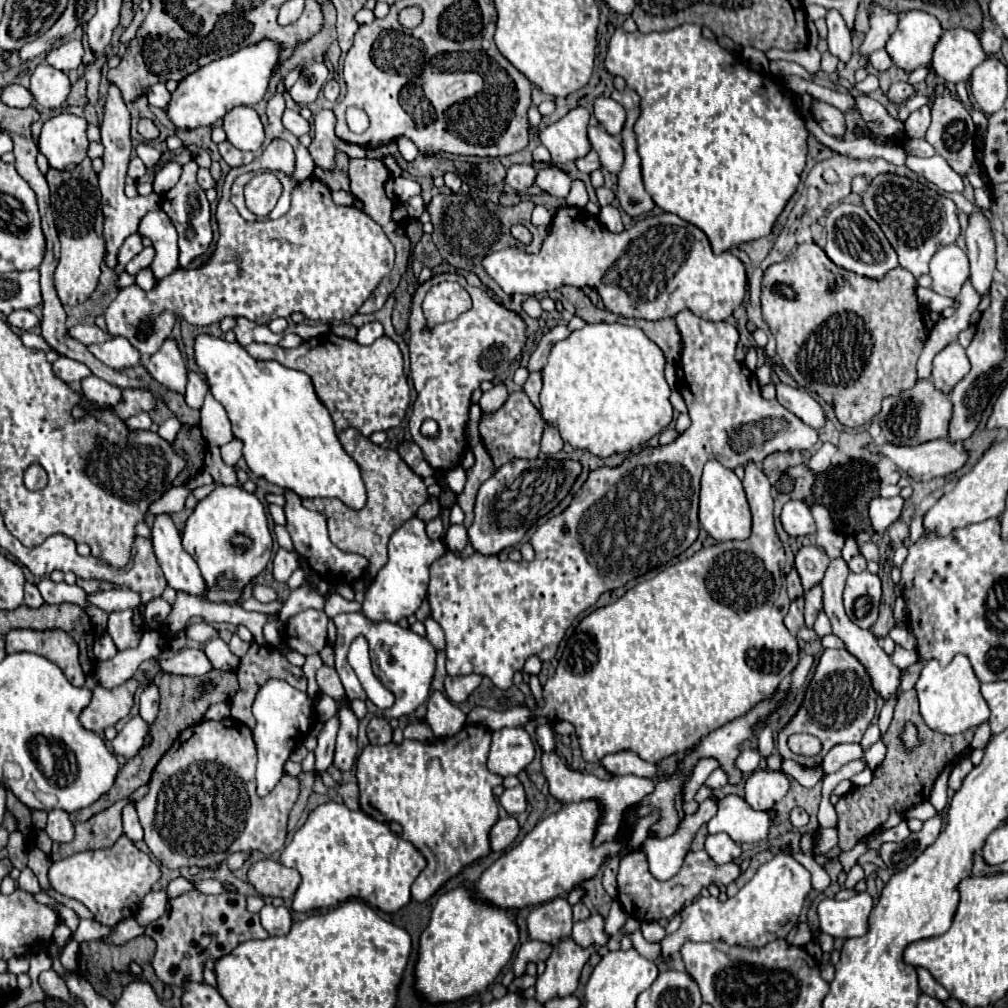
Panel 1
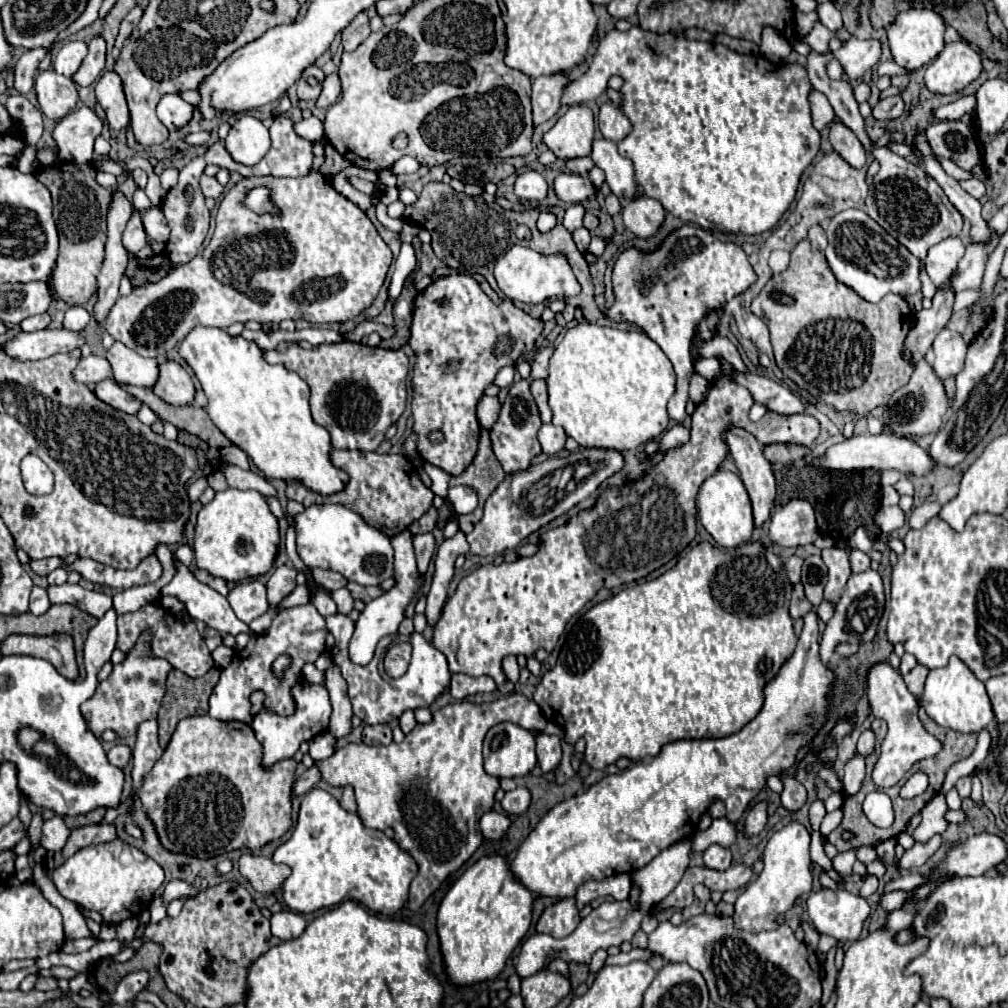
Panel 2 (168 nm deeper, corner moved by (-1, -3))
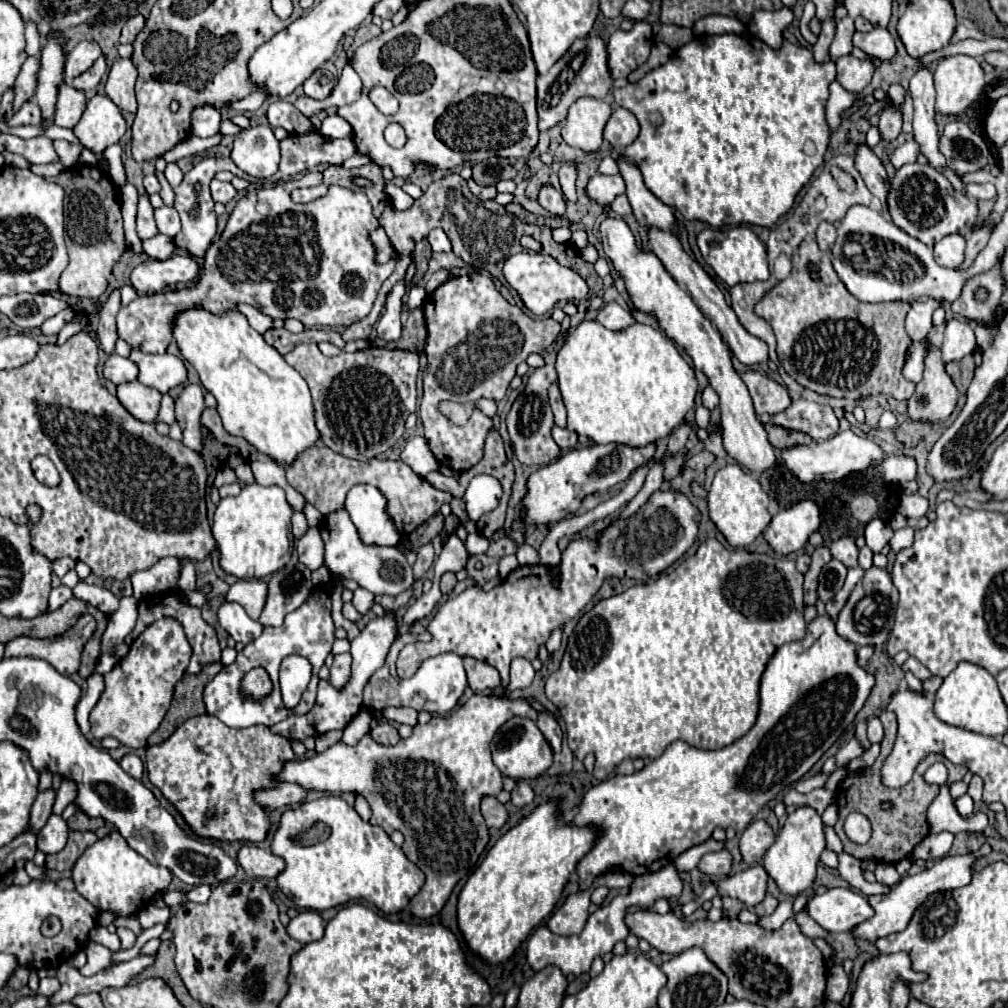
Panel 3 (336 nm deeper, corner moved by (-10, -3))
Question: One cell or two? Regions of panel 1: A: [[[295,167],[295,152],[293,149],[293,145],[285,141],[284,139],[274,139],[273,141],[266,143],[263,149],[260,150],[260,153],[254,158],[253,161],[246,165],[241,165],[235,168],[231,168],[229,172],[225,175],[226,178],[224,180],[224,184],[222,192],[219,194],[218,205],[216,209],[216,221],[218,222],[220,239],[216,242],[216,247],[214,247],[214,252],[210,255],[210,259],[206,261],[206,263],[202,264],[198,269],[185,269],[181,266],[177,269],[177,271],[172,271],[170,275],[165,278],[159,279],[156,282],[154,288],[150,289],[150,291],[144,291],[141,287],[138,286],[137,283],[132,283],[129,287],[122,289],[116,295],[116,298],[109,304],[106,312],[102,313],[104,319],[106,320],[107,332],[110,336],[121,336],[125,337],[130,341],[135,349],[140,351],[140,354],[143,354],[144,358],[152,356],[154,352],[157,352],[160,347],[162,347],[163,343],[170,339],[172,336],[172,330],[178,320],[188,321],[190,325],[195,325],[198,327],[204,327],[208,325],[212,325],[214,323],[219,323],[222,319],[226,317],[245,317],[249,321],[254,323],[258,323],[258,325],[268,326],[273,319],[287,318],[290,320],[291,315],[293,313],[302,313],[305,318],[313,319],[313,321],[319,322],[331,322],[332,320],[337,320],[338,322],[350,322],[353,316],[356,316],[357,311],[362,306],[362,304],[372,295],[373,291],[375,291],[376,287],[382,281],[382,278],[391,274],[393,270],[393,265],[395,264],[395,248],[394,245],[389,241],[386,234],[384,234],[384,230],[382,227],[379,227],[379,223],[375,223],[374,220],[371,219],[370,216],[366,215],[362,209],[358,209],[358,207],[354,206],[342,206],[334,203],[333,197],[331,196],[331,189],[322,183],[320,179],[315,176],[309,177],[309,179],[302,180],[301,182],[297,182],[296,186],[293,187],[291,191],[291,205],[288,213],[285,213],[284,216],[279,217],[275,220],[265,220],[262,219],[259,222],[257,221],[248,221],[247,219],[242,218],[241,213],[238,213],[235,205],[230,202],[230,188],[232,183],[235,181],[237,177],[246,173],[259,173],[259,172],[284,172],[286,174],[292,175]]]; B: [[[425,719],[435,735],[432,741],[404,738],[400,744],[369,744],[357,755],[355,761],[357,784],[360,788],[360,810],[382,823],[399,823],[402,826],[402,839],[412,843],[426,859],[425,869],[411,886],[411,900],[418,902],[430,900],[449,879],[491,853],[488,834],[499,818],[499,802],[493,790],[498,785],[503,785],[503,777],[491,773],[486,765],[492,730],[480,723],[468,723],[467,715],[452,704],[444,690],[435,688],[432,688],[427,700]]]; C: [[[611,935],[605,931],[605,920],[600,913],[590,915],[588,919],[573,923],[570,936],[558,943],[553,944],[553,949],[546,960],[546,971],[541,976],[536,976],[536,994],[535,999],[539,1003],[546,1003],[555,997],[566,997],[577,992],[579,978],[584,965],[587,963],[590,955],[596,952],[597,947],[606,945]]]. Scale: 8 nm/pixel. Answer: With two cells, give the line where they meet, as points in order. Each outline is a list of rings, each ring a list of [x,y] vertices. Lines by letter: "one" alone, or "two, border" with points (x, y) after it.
A: one
B: two, border (466, 721), (454, 734), (435, 738)
C: two, border (568, 936), (580, 946), (594, 945), (596, 947)

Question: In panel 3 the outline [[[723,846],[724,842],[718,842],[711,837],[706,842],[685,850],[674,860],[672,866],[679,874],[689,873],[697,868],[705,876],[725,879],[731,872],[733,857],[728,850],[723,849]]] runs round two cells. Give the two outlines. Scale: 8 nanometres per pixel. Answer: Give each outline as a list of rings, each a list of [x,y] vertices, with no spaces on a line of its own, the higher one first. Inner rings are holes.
[[[709,838],[706,842],[692,846],[692,849],[685,850],[676,860],[673,862],[673,867],[679,872],[689,873],[694,868],[697,868],[698,862],[702,859],[707,852],[716,852],[723,849],[724,842],[716,841],[714,838]]]
[[[720,849],[716,852],[707,852],[698,862],[697,869],[705,876],[714,879],[725,879],[731,872],[733,857],[728,850]]]

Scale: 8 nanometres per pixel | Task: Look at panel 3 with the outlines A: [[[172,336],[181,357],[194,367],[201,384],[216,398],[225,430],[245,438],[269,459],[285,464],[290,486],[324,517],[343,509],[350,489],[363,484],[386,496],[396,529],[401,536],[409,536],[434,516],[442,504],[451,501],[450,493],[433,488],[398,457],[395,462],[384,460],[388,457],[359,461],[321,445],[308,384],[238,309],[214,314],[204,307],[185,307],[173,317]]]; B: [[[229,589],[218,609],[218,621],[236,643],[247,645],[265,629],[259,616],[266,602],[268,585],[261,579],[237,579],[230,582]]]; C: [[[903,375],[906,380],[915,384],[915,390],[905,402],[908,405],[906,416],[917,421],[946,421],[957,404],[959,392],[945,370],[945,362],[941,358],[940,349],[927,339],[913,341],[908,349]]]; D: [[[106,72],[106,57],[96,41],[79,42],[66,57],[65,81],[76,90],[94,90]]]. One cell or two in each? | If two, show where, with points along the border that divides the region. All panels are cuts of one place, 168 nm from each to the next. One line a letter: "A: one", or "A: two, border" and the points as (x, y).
A: two, border (319, 442), (316, 441), (303, 449), (290, 463), (285, 465)
B: two, border (225, 602), (234, 601), (253, 619), (258, 620)
C: two, border (927, 341), (926, 353), (923, 358), (922, 378), (915, 385)
D: two, border (103, 55), (90, 67), (77, 75), (71, 83)

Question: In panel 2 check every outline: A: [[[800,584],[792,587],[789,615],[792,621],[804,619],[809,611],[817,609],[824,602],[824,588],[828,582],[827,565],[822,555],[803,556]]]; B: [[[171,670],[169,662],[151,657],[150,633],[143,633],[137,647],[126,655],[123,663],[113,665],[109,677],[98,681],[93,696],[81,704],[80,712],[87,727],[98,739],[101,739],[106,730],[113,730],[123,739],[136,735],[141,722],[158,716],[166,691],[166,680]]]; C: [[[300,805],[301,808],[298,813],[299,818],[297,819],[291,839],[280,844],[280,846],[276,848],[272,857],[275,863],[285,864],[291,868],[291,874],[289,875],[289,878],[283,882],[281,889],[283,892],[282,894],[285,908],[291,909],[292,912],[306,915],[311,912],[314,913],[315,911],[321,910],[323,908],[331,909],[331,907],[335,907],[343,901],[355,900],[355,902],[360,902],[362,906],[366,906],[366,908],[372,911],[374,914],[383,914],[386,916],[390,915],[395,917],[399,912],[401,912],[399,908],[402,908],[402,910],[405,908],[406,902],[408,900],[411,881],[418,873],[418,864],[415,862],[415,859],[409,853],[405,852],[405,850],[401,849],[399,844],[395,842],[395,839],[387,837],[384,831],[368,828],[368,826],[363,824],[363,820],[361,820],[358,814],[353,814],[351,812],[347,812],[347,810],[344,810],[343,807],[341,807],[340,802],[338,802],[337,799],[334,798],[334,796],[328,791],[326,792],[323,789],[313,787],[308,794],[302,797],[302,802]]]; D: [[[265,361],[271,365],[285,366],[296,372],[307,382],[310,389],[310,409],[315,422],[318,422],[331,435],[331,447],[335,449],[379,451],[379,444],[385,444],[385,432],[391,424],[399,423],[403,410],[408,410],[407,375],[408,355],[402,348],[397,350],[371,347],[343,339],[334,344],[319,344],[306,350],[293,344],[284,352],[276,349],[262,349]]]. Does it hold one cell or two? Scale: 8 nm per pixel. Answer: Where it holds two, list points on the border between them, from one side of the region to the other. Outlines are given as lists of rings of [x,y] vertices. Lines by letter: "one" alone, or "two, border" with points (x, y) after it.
A: two, border (801, 583), (804, 595), (813, 608)
B: one
C: one
D: one

